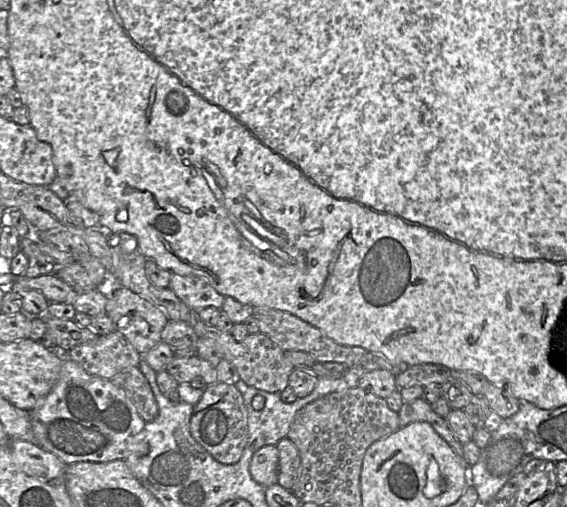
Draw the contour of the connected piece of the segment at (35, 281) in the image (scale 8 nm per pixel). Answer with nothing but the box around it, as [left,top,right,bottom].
[16,274,77,304]

